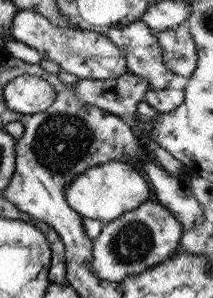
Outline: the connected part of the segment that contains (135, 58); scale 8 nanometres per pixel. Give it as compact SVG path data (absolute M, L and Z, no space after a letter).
M144 21L115 24L104 35L116 45L130 73L147 80L150 89L166 89L175 74L166 68L155 34Z

